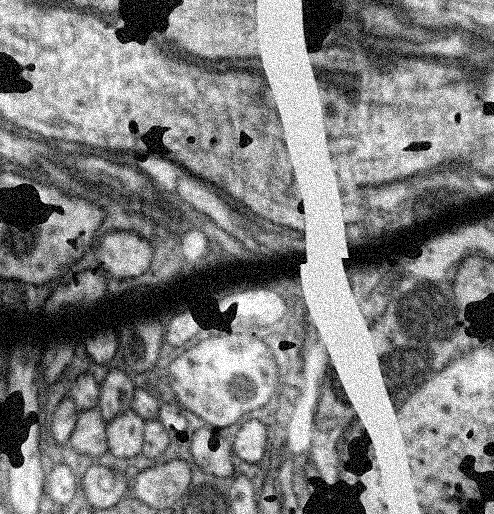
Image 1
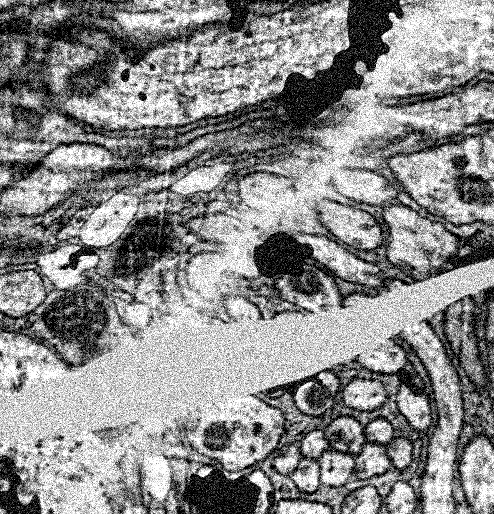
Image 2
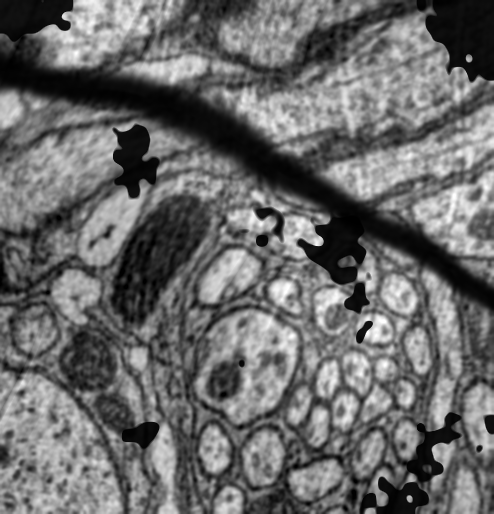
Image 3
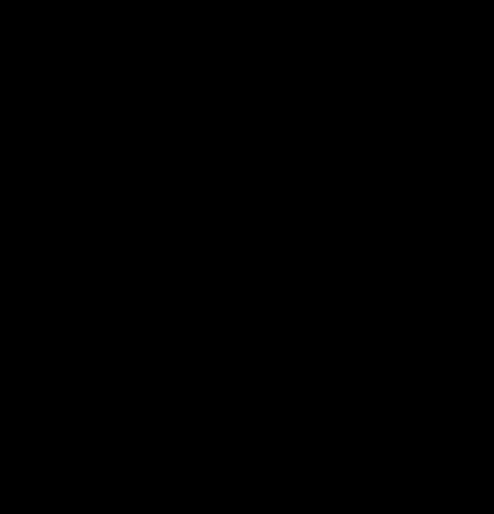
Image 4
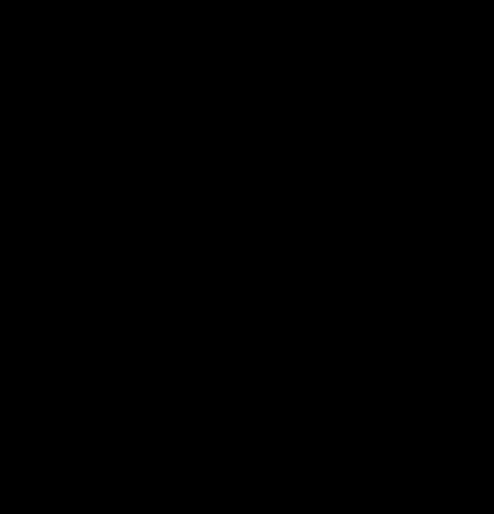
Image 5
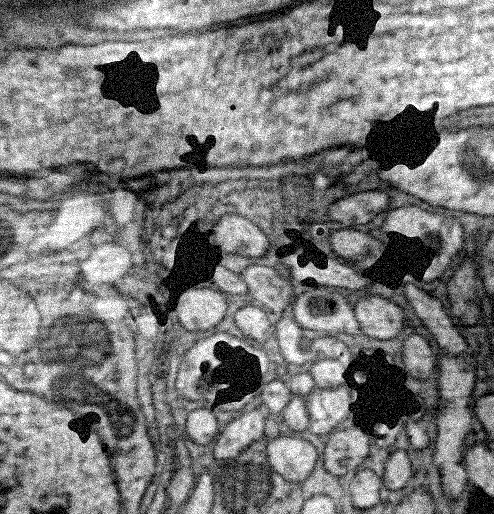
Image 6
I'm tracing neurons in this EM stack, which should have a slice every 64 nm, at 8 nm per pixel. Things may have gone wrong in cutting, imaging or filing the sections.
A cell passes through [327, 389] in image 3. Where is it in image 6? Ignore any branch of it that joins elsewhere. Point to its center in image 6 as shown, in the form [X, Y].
[301, 384]

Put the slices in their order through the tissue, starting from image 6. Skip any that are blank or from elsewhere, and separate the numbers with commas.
6, 1, 2, 3

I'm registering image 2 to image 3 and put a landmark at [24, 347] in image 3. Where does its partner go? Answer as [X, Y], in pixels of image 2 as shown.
[6, 304]

